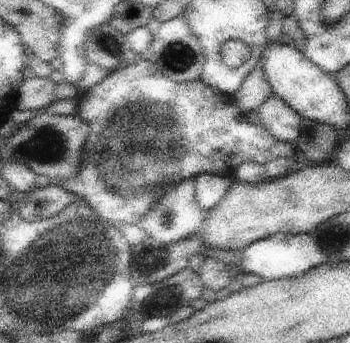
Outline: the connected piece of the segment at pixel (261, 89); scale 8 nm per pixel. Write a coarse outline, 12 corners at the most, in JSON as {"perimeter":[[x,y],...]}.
{"perimeter":[[262,63],[249,73],[233,97],[241,113],[263,105],[273,90]]}

